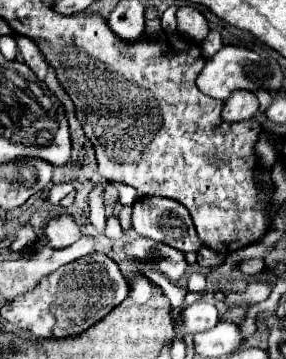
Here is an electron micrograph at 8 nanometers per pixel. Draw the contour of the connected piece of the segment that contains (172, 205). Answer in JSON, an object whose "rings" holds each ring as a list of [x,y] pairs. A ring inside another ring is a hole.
{"rings":[[[145,196],[139,198],[133,204],[133,230],[139,236],[151,238],[155,242],[163,242],[167,246],[173,246],[181,252],[197,252],[201,248],[201,240],[195,232],[195,226],[191,222],[191,216],[183,204],[171,198],[159,198],[159,196]]]}

